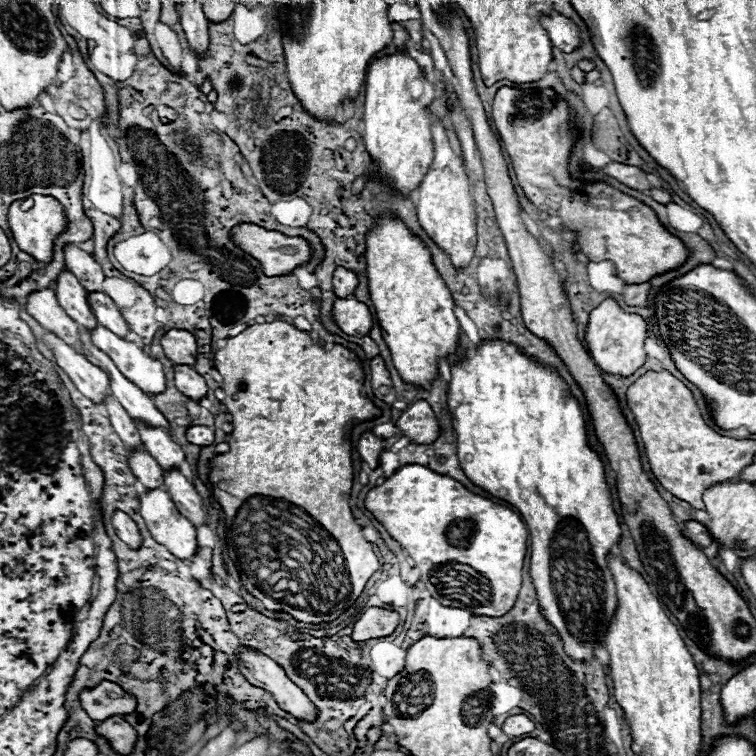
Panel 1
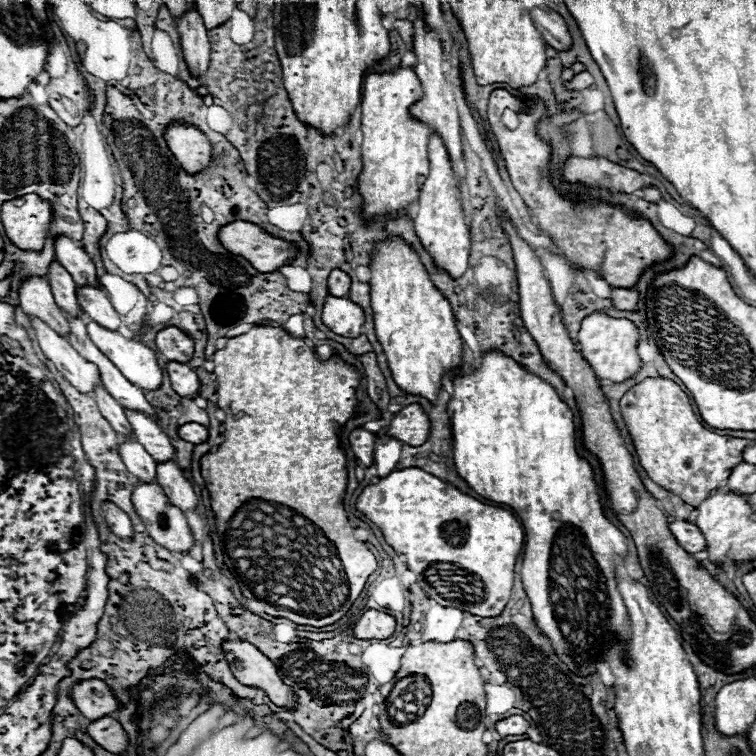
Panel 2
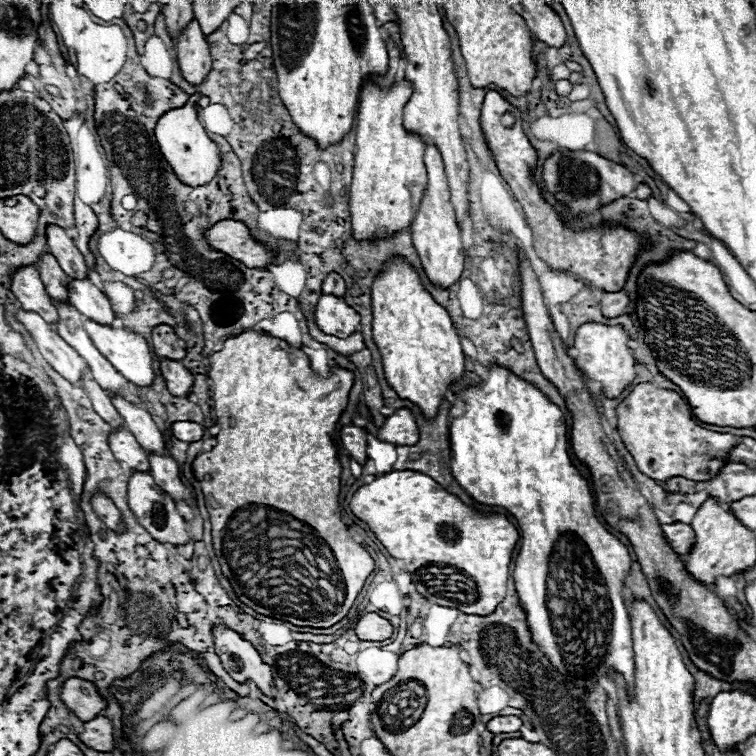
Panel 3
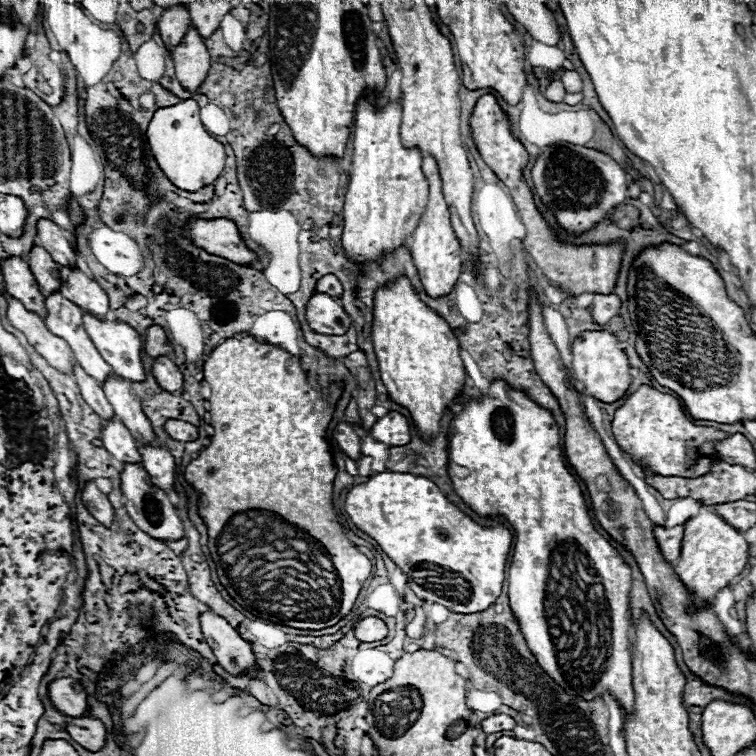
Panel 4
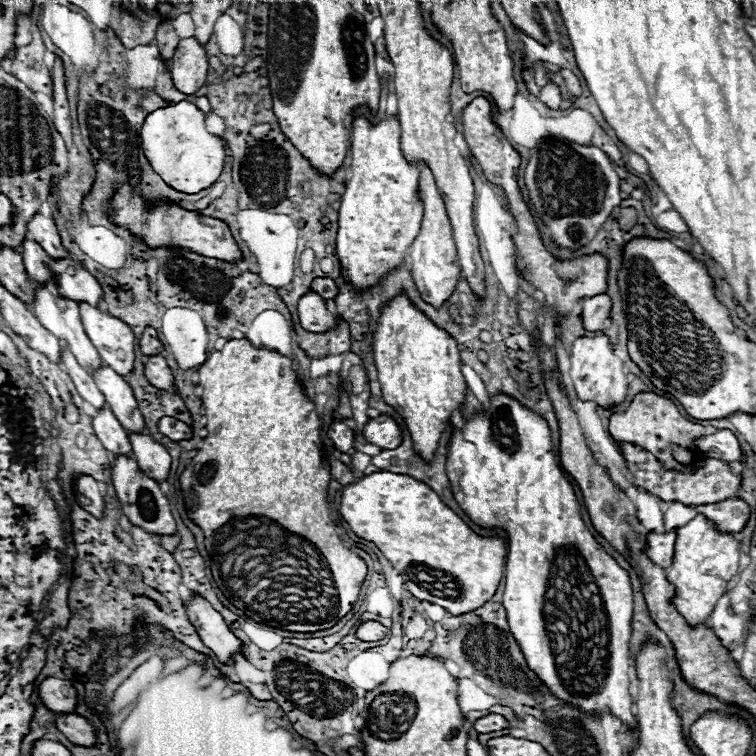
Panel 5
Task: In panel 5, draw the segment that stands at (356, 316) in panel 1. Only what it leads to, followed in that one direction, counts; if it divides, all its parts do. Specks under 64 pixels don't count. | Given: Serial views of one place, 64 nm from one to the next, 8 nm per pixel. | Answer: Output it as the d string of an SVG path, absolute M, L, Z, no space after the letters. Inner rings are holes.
M310 292L304 298L300 298L298 316L304 330L312 330L318 334L328 332L330 328L336 328L342 322L342 318L336 312L330 312L326 308L326 300L316 292Z

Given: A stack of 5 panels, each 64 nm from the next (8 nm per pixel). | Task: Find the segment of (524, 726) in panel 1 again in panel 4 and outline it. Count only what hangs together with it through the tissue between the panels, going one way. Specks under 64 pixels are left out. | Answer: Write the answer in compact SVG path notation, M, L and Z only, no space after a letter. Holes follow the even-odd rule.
M492 714L490 718L482 720L482 730L486 734L494 734L494 732L502 732L502 730L514 730L516 728L516 720L506 716L506 714Z

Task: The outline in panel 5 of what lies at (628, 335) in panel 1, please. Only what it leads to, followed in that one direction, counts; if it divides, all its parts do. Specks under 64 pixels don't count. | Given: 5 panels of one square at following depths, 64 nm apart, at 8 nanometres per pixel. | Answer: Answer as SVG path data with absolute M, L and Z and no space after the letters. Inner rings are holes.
M580 336L574 340L570 350L570 378L576 386L580 400L592 400L602 408L610 408L614 404L620 404L626 398L628 392L628 380L626 380L626 366L624 362L614 354L614 344L610 344L608 336Z

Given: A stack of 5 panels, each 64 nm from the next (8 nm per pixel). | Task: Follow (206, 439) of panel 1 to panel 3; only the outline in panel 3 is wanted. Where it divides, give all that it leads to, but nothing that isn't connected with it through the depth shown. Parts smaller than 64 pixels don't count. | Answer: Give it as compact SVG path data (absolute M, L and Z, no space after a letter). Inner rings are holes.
M174 422L172 434L182 442L198 442L204 436L204 428L196 422Z

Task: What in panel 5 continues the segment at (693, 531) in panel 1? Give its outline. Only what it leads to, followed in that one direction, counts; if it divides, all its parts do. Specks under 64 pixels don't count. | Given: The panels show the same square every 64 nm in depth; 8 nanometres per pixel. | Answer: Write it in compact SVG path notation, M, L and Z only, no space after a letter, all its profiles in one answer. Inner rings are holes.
M670 530L664 534L648 532L648 556L658 566L664 566L664 568L672 566L674 544L676 544L676 530Z

